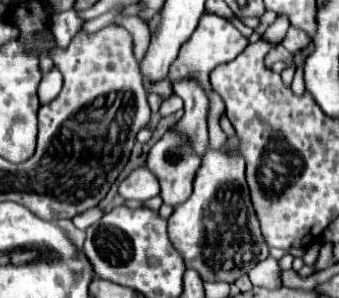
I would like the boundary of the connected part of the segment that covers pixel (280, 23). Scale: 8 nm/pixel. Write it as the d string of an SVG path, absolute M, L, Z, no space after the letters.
M278 16L273 24L271 24L265 33L262 35L262 39L271 40L277 44L283 40L283 35L287 33L290 27L290 23L286 16Z

